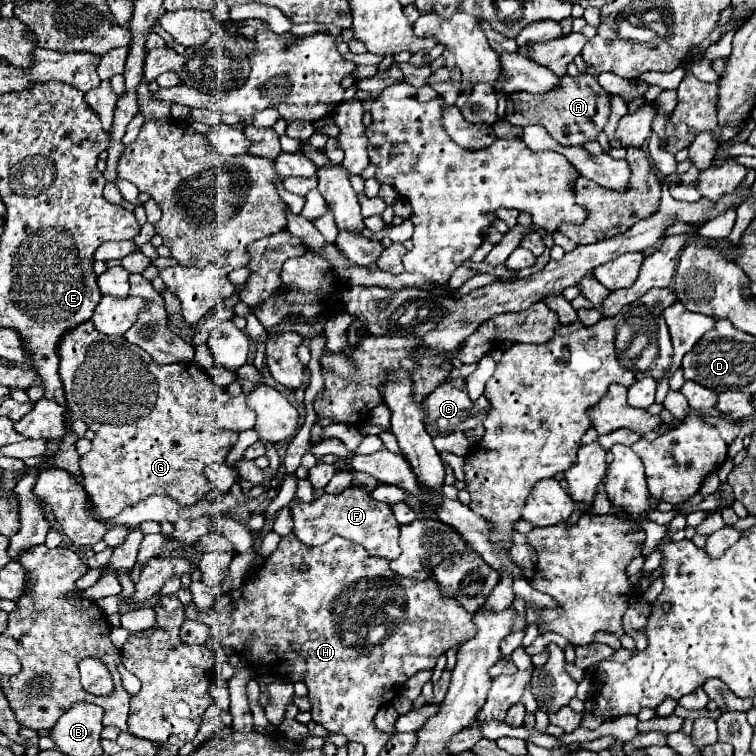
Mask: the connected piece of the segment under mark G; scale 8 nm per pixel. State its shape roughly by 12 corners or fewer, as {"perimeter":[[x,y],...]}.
{"perimeter":[[92,319],[62,335],[98,517],[190,507],[238,433],[196,363],[158,365]]}

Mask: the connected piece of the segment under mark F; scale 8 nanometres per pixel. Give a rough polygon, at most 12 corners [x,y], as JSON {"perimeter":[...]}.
{"perimeter":[[350,487],[310,503],[292,499],[304,545],[330,537],[368,555],[400,555],[390,505]]}

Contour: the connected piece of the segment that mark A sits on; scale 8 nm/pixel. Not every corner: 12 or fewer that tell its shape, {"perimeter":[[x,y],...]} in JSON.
{"perimeter":[[590,73],[544,95],[508,97],[512,125],[584,145],[608,123],[610,93]]}

